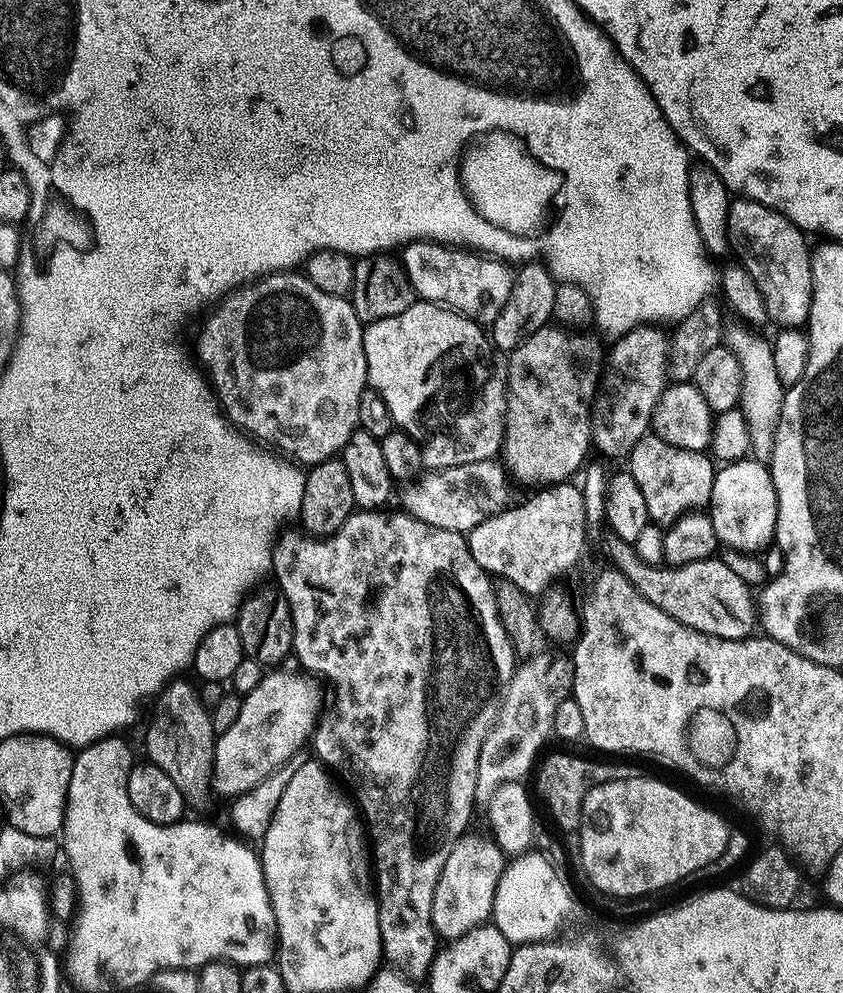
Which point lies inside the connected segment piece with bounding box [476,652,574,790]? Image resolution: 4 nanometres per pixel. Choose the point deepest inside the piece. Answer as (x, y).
(523, 722)

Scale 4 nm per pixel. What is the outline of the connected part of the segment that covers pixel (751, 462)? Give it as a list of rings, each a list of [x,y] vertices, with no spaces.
[[[745,458],[725,463],[724,468],[712,477],[712,498],[710,517],[719,543],[725,549],[738,552],[759,553],[773,543],[776,535],[776,488],[772,484],[772,473],[756,458]]]

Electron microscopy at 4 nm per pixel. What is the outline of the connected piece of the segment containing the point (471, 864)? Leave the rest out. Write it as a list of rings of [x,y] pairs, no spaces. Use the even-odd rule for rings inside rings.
[[[462,835],[452,845],[446,858],[446,866],[442,866],[438,886],[434,886],[432,924],[436,927],[437,937],[440,938],[455,938],[468,931],[468,919],[472,919],[473,925],[480,926],[492,915],[492,902],[500,875],[504,873],[506,854],[496,845],[491,835],[470,835]]]

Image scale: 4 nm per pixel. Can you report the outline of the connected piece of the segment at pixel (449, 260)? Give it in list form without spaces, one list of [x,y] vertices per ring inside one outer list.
[[[413,242],[403,252],[402,263],[421,301],[453,308],[481,326],[490,326],[498,318],[514,279],[507,263],[472,250],[449,250],[435,242]]]

